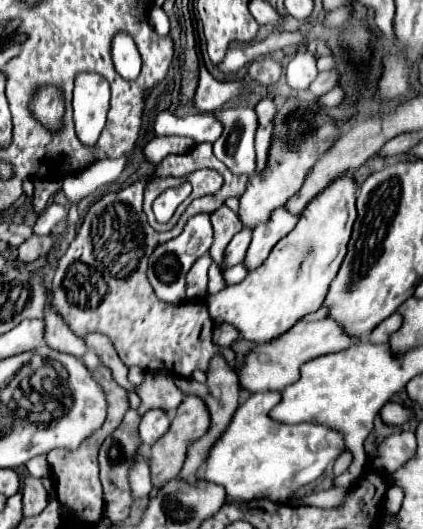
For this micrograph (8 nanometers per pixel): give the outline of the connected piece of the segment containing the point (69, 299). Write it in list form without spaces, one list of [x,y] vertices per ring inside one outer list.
[[[203,142],[197,144],[187,154],[171,154],[163,162],[157,164],[157,176],[185,176],[189,172],[213,168],[217,170],[225,182],[223,188],[215,194],[195,198],[185,216],[175,224],[171,232],[155,232],[147,224],[147,216],[143,212],[143,188],[147,178],[139,178],[137,182],[121,188],[117,192],[105,194],[101,202],[93,204],[83,218],[83,224],[77,230],[75,240],[69,244],[67,252],[57,264],[57,272],[53,278],[53,302],[61,316],[67,320],[69,328],[77,336],[85,336],[91,332],[101,332],[111,338],[119,358],[125,366],[141,366],[147,372],[167,372],[175,376],[189,378],[193,370],[207,370],[207,364],[217,346],[211,344],[211,334],[203,336],[203,328],[213,332],[213,322],[209,310],[203,302],[185,302],[185,304],[167,304],[159,300],[147,280],[147,258],[161,242],[175,238],[185,222],[201,212],[215,212],[229,196],[241,196],[245,192],[248,176],[233,176],[223,162],[219,162],[213,154],[213,144]]]

